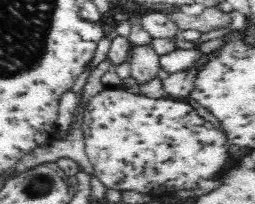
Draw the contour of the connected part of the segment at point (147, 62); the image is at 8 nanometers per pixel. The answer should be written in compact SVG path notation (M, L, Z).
M150 43L142 47L133 46L128 62L131 67L131 76L139 86L146 85L159 77L160 56L153 50Z

